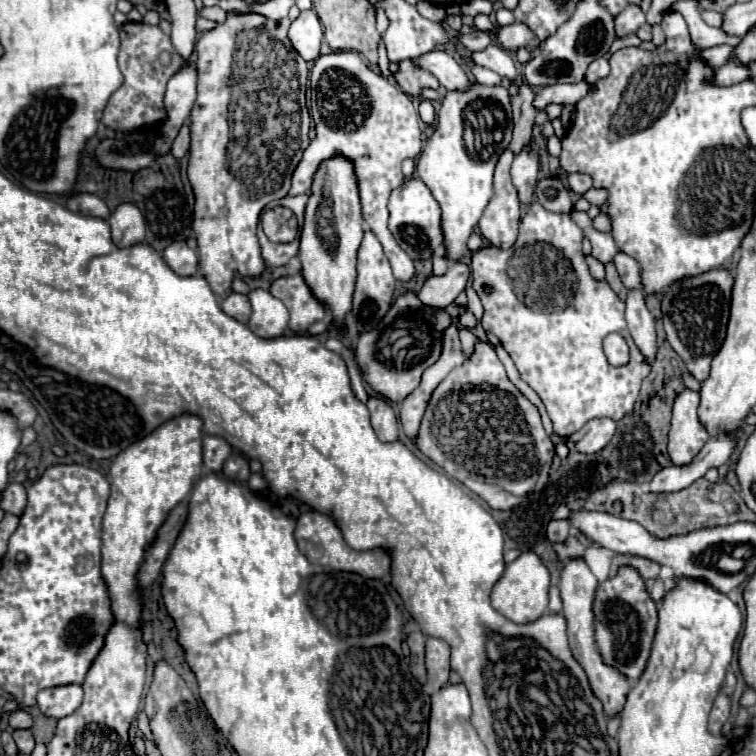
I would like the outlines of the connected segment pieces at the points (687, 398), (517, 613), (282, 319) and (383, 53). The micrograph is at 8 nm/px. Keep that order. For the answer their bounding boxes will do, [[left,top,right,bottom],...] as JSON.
[[669,390,709,466],[491,552,549,624],[249,290,289,338],[378,40,393,77]]

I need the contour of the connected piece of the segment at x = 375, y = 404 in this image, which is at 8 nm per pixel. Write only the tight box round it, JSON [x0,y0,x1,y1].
[367,398,397,442]

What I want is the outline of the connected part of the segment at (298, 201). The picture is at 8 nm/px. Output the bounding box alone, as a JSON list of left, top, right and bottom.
[267,194,307,224]

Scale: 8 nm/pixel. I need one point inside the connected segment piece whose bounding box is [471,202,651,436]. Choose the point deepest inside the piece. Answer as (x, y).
(550, 315)

